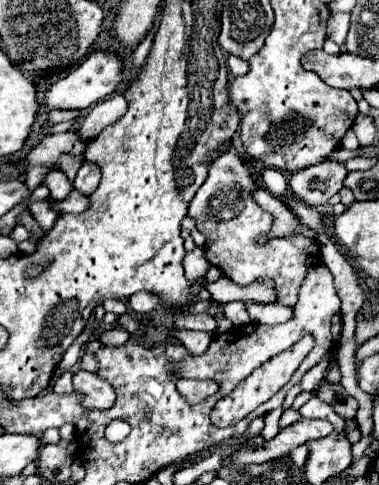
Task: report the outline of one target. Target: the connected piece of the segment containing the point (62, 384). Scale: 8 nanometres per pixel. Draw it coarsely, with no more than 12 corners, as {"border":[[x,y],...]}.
{"border":[[71,372],[55,381],[53,391],[59,394],[74,390]]}

